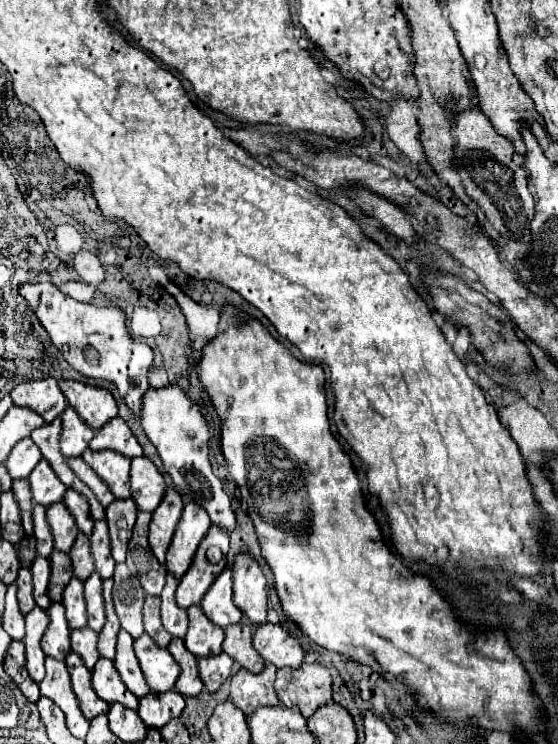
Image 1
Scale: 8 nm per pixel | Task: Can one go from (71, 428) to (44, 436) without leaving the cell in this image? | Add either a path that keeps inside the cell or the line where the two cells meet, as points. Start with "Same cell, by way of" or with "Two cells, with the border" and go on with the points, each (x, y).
Two cells, with the border (61, 416), (62, 434), (60, 435), (60, 449), (62, 450), (64, 457), (67, 458)

